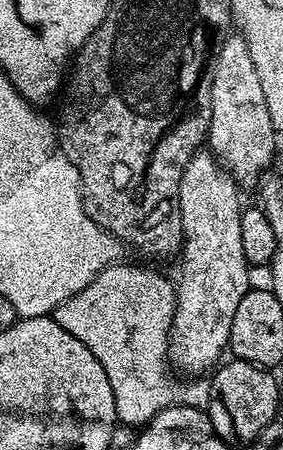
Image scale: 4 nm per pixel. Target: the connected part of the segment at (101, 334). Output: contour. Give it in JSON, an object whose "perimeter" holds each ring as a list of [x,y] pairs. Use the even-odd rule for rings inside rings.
{"perimeter":[[[119,265],[106,266],[88,286],[77,292],[77,296],[69,296],[65,304],[56,308],[53,315],[55,321],[64,328],[65,332],[81,340],[81,343],[85,344],[85,347],[89,348],[93,356],[101,362],[115,397],[116,416],[122,425],[124,422],[127,426],[142,428],[151,421],[154,414],[161,412],[166,406],[206,407],[211,398],[210,381],[187,380],[182,386],[178,382],[180,379],[169,365],[167,349],[175,311],[176,283],[172,279],[170,282],[165,275],[158,274],[155,270]]]}

